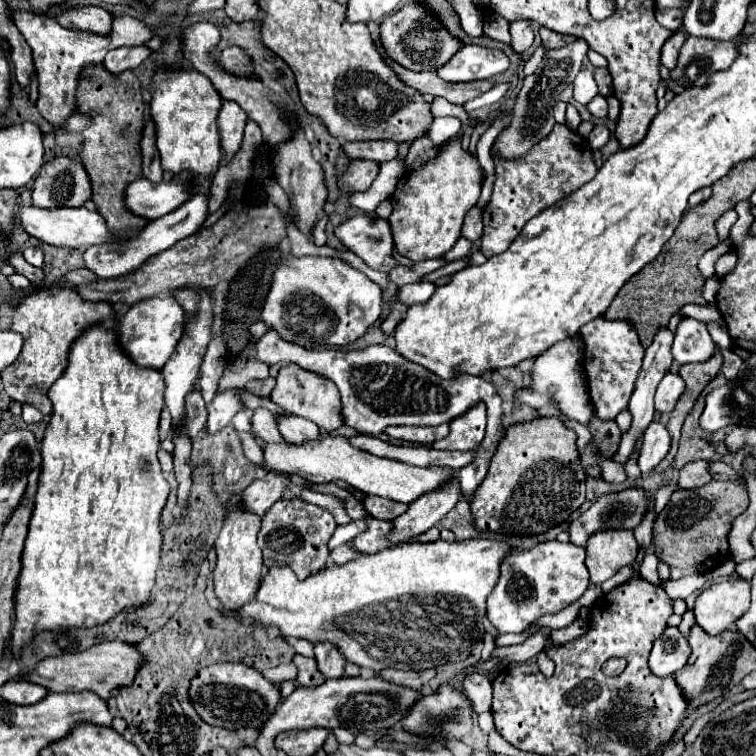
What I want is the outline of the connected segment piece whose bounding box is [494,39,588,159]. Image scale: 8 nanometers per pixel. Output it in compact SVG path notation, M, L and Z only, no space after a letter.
M576 39L568 47L560 47L560 49L552 49L544 53L544 59L540 67L536 69L536 73L526 77L522 83L522 89L516 97L516 105L512 109L510 127L506 127L494 141L494 149L498 151L500 157L512 159L512 157L524 155L524 151L528 151L534 143L538 143L538 139L544 139L552 131L556 123L552 113L554 113L554 105L558 103L558 95L568 85L572 85L574 77L582 69L582 59L586 57L586 53L588 53L588 43L584 39Z

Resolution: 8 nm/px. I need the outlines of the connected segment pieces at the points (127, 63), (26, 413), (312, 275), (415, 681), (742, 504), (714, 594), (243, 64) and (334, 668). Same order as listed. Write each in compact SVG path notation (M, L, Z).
M144 45L118 47L118 49L108 51L108 55L104 59L104 69L112 75L120 75L126 69L136 69L148 55L150 55L150 49Z
M22 403L22 419L26 423L38 423L42 421L42 413L36 407L32 407L30 403Z
M288 255L276 269L272 289L264 301L262 319L268 323L268 327L274 327L282 335L282 339L290 343L298 343L302 347L312 347L312 345L344 347L360 339L368 331L368 327L372 327L378 321L382 311L380 307L382 307L382 289L374 281L370 281L364 273L350 267L348 263L328 257Z
M386 669L380 671L384 679L390 679L394 683L404 683L404 687L414 687L420 689L436 671L400 671L400 669Z
M744 479L738 483L730 481L710 481L698 489L676 489L670 503L656 515L652 527L654 553L660 563L670 567L670 579L680 579L682 575L708 573L730 559L728 535L732 521L742 515L748 507Z
M728 579L710 585L696 597L696 623L708 633L718 635L732 629L738 615L750 607L750 583L744 579Z
M228 47L222 53L218 53L218 63L222 63L222 67L226 67L232 75L254 75L252 59L246 57L240 47Z
M320 641L314 647L316 653L316 661L318 661L318 669L324 673L324 677L328 679L338 679L344 675L344 665L346 665L346 657L340 653L340 649L328 641Z

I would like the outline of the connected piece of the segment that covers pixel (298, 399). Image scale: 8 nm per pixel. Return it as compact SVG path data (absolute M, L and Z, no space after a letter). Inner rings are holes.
M284 365L278 371L276 377L276 387L270 393L270 399L278 403L282 409L286 409L292 415L310 419L318 423L322 431L330 431L330 427L340 427L342 425L342 415L340 415L340 395L334 383L328 379L322 379L320 375L314 375L312 371L306 371L298 365Z

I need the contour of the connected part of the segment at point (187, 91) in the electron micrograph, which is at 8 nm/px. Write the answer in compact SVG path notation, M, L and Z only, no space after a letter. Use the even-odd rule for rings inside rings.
M156 69L152 75L152 83L148 87L152 93L150 99L150 113L156 123L156 145L162 157L162 169L170 173L178 171L192 171L192 193L204 191L208 183L212 181L220 159L222 159L222 147L220 147L220 129L218 129L218 113L222 109L222 97L206 79L206 75L194 71L194 69Z

